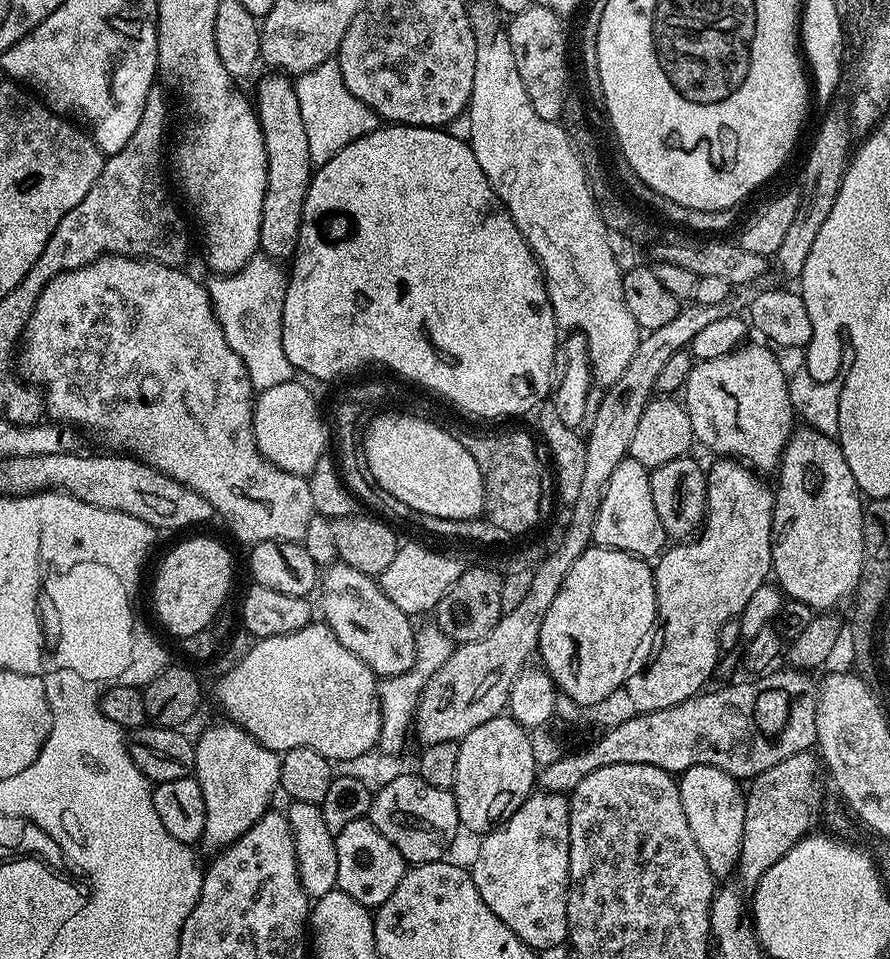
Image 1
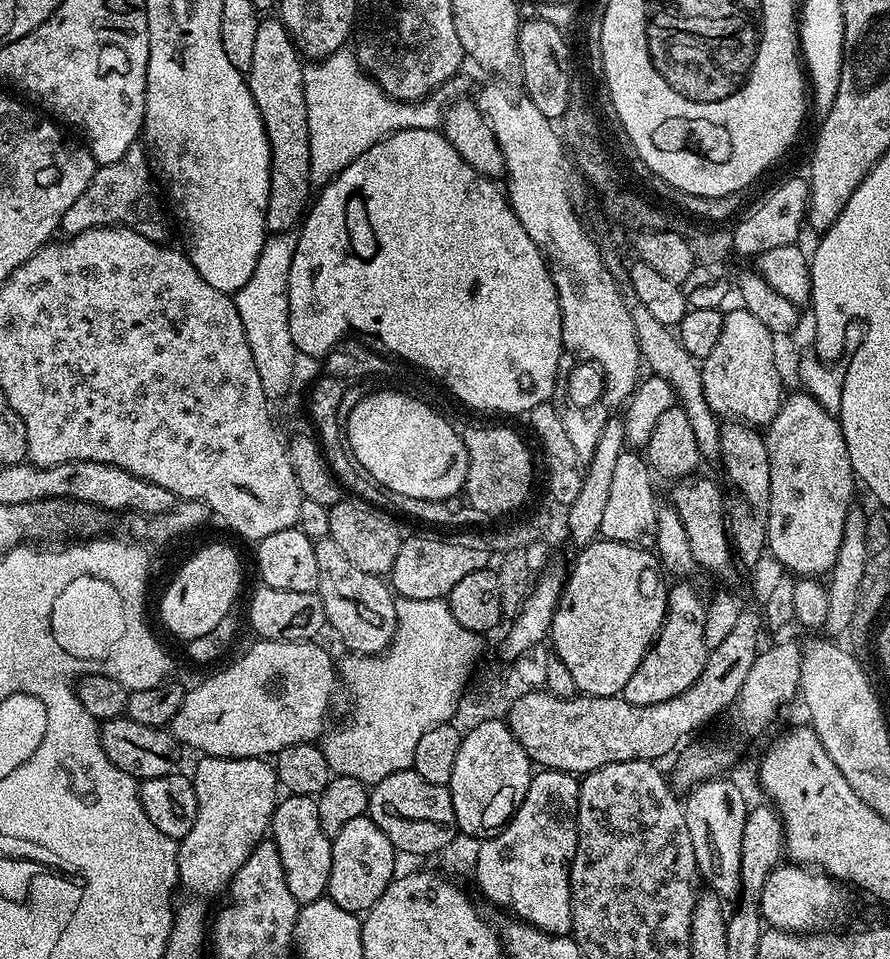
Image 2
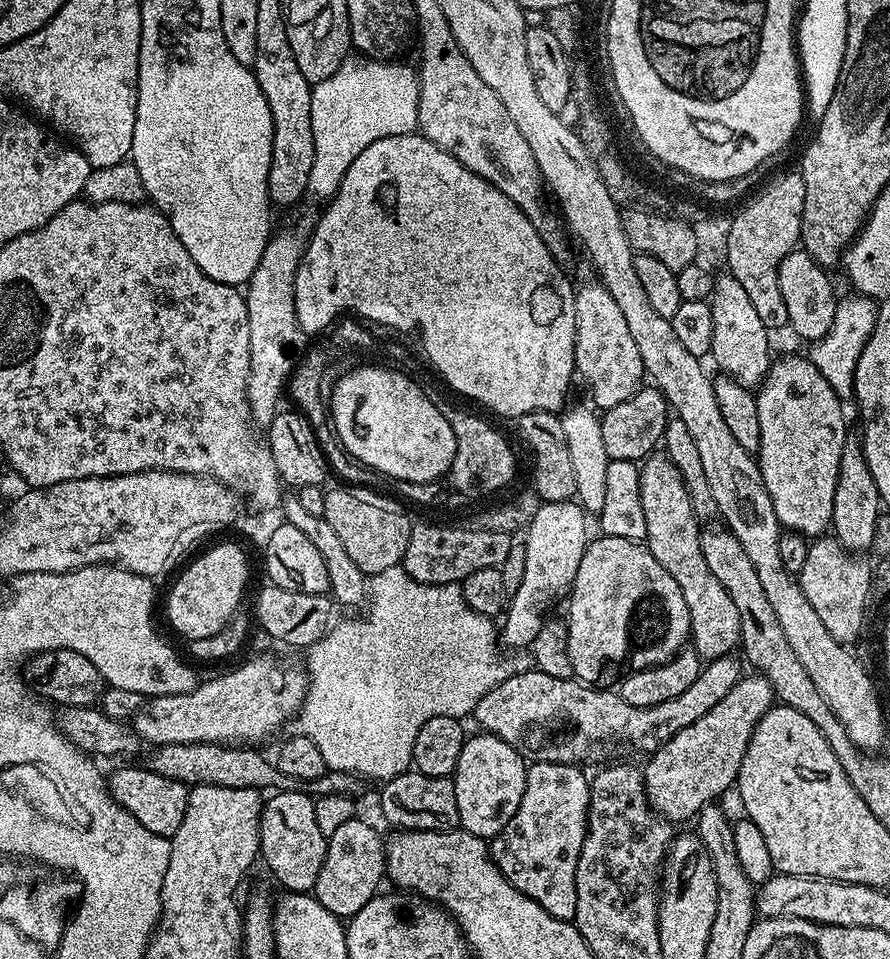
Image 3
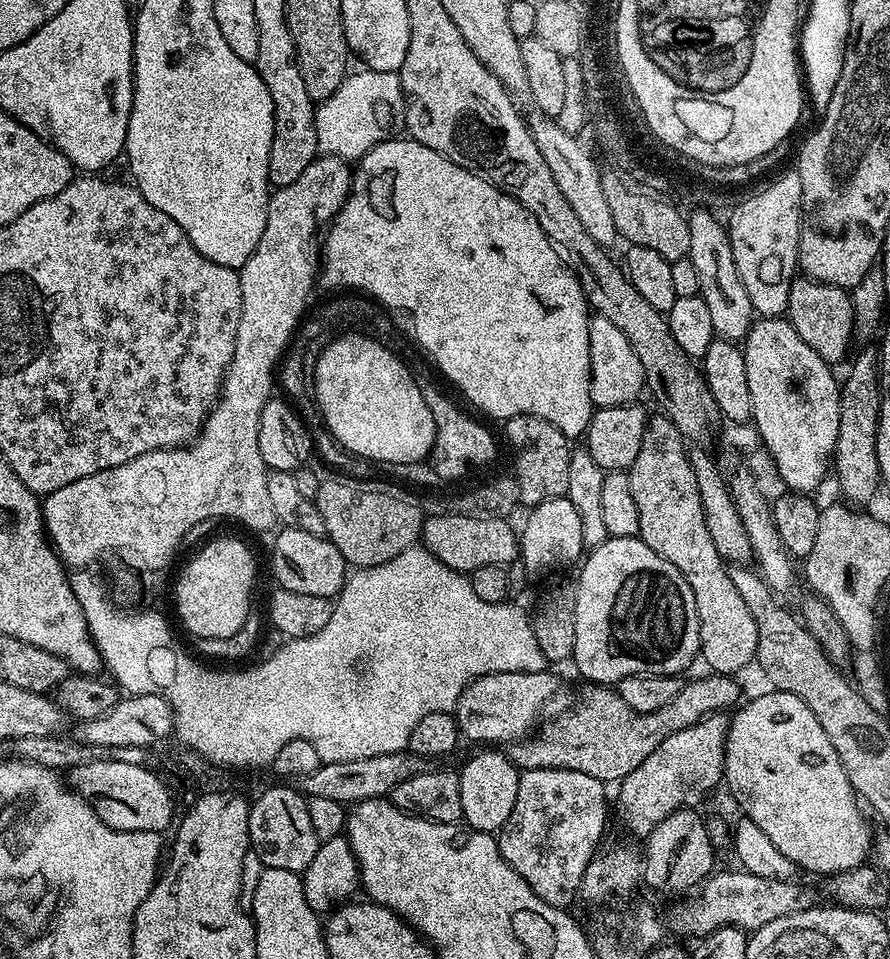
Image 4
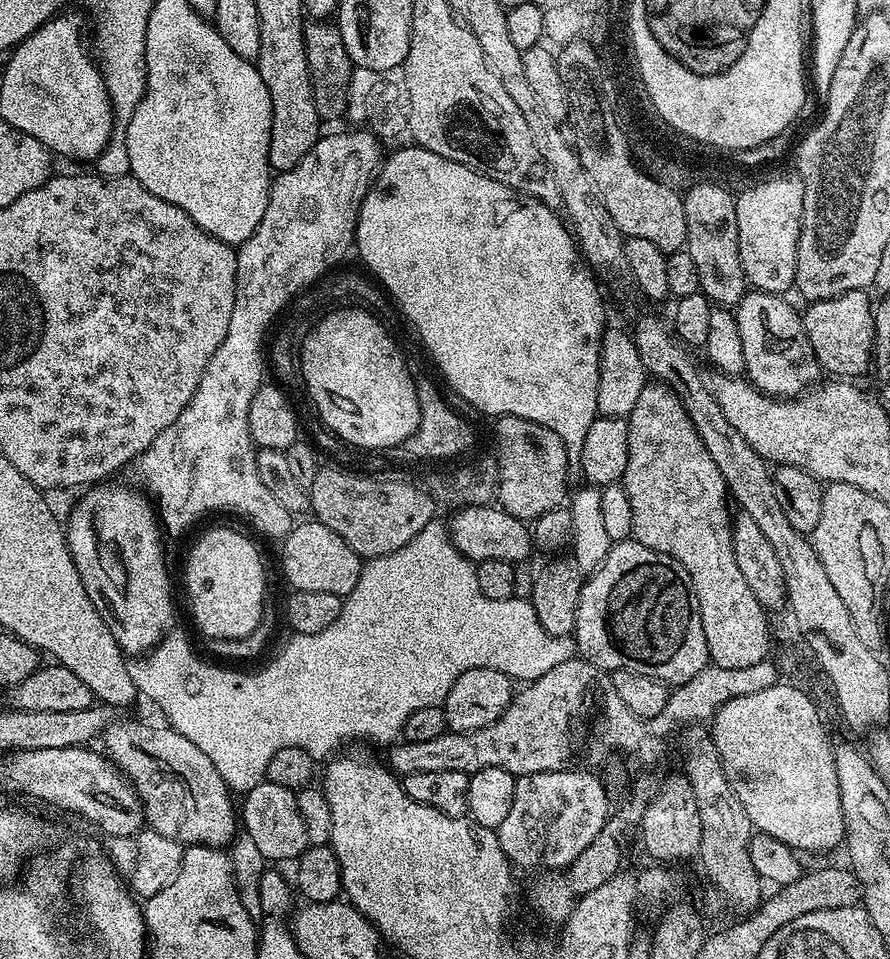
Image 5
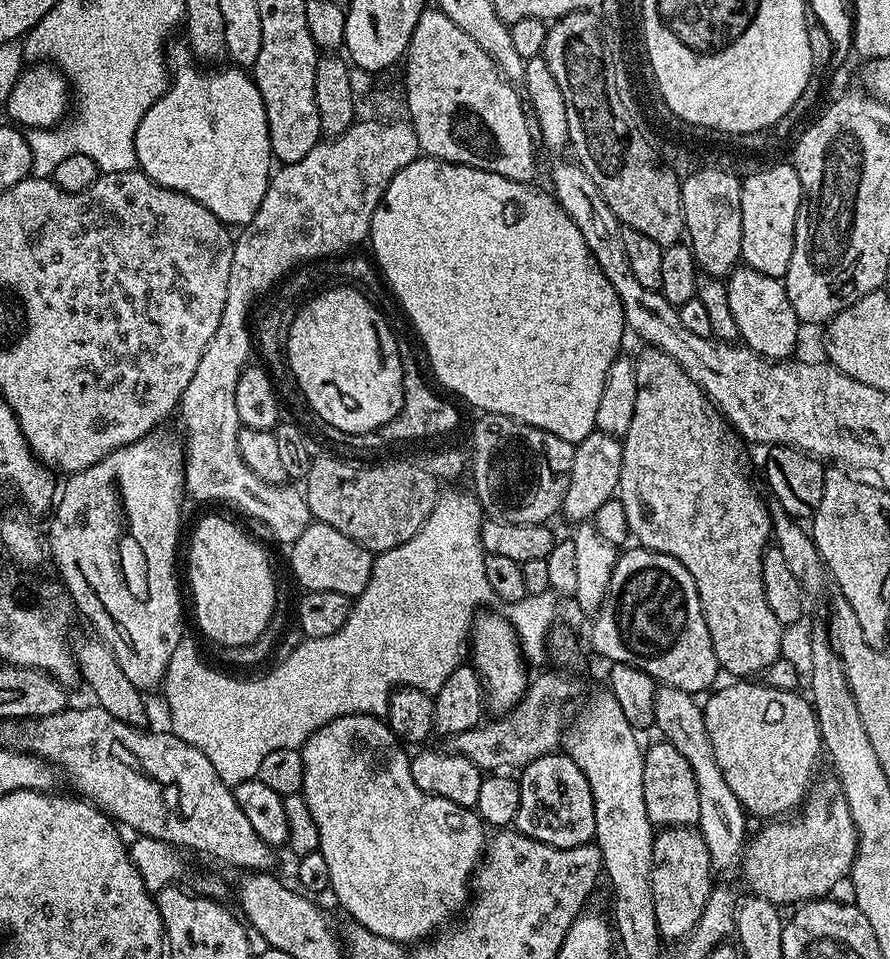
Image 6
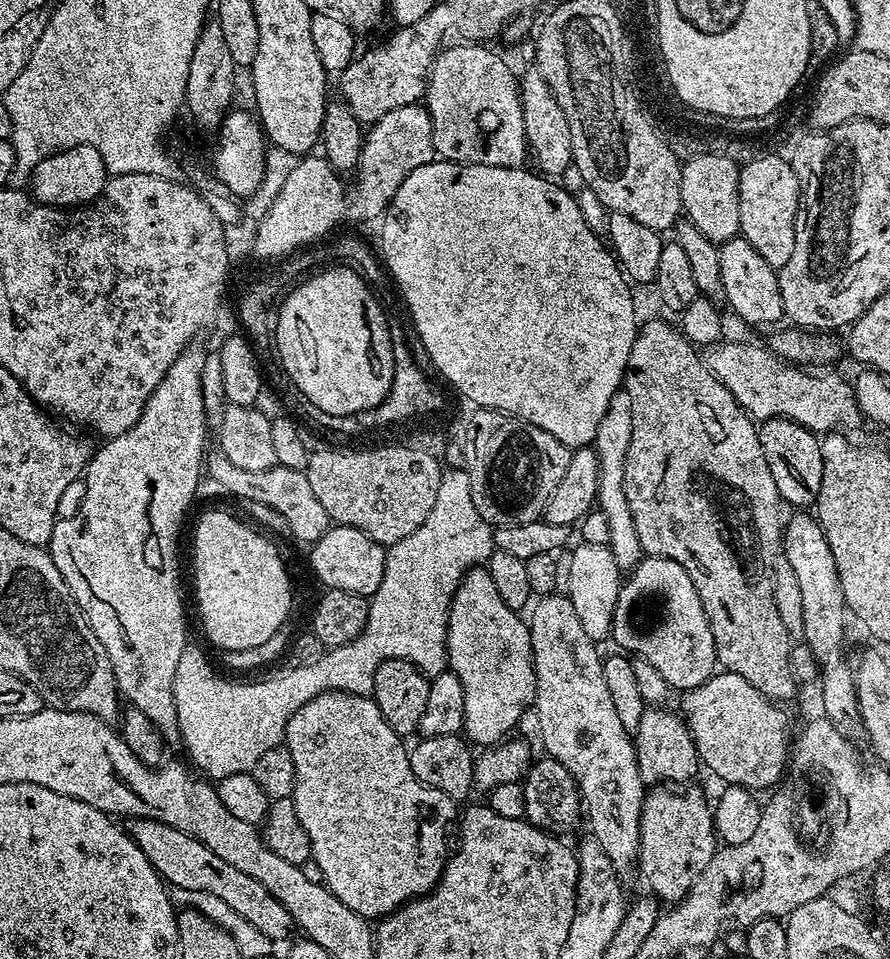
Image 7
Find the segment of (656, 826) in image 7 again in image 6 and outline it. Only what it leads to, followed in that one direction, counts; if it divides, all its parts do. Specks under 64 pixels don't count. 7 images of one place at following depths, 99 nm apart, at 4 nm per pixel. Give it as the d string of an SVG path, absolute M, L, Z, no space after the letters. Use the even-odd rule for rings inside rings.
M699 827L665 828L655 833L652 841L652 893L656 929L660 931L661 941L683 941L696 929L714 887L712 876L709 851Z

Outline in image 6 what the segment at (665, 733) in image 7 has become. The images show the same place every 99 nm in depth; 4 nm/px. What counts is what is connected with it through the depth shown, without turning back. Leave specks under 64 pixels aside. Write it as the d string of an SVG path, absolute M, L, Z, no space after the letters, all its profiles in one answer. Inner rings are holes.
M659 742L643 749L644 777L642 778L642 794L646 802L646 814L650 822L657 829L665 828L690 828L700 823L700 811L698 810L698 782L694 782L694 772L690 770L690 762L678 754L678 750L672 744Z

